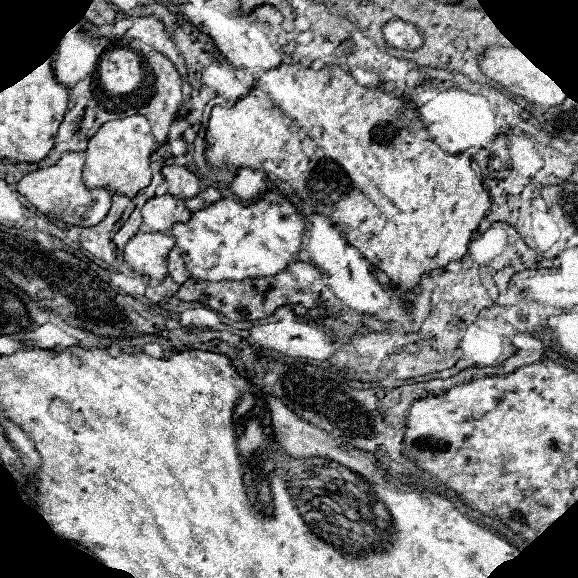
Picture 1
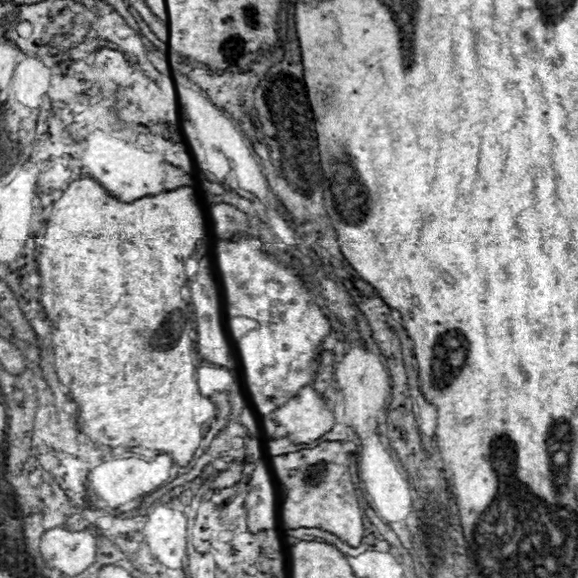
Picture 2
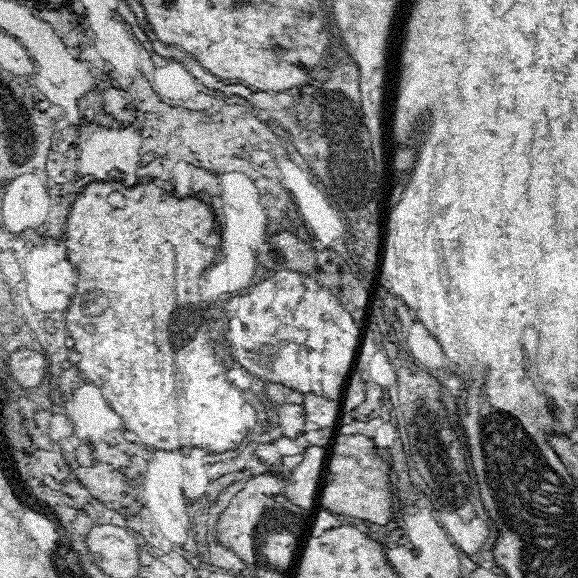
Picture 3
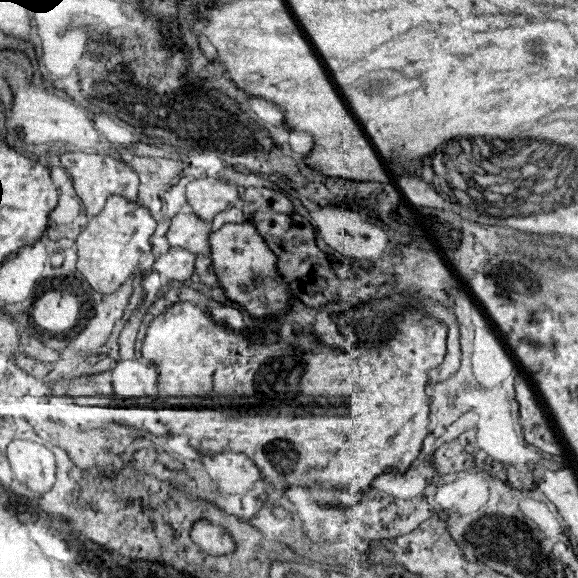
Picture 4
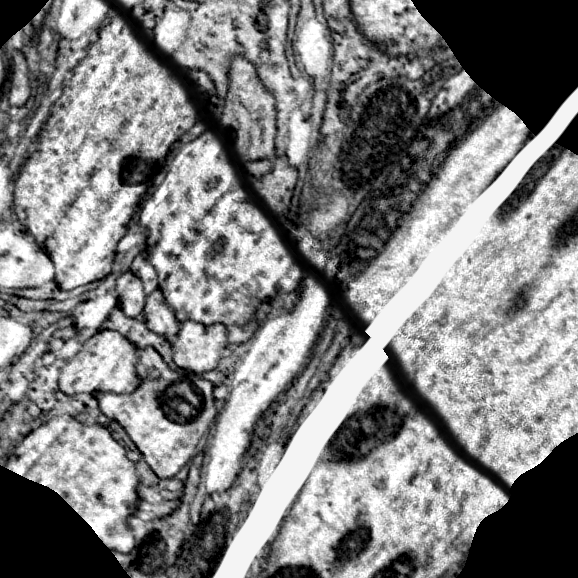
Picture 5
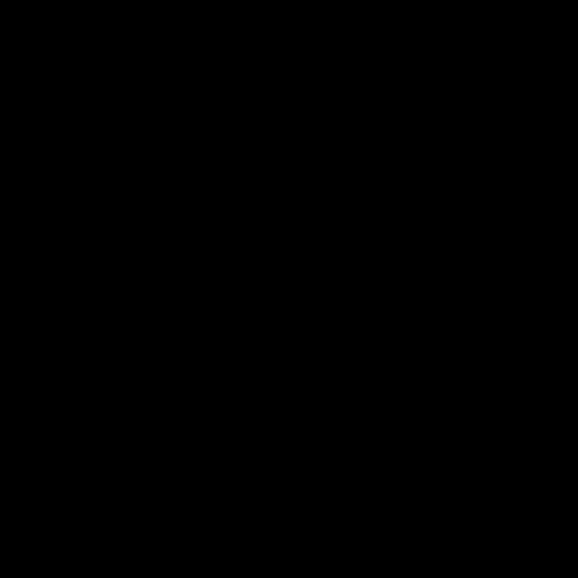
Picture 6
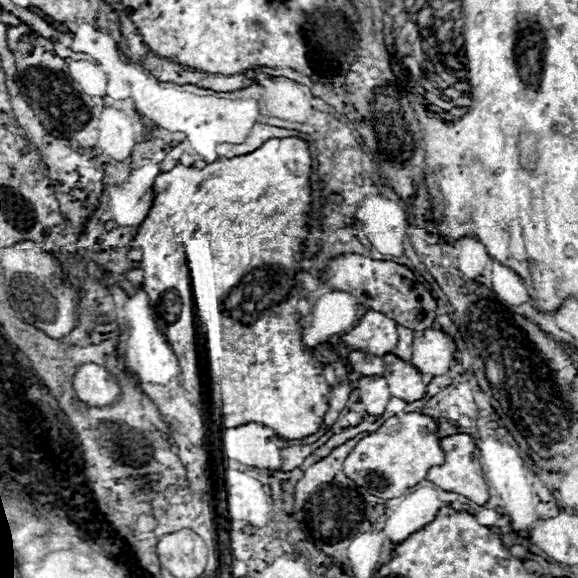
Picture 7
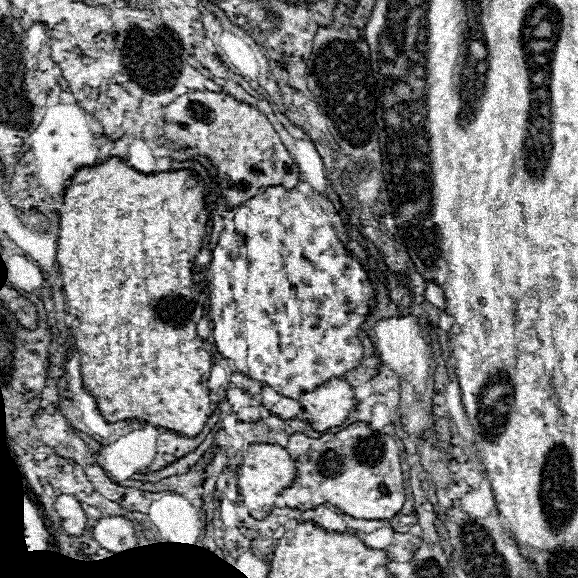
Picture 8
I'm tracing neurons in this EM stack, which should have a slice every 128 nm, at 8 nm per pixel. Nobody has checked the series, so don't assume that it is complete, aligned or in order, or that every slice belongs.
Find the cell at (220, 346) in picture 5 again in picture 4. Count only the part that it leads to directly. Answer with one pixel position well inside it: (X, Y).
(205, 197)

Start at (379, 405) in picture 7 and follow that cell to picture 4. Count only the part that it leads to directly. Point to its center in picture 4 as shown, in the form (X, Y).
(177, 265)

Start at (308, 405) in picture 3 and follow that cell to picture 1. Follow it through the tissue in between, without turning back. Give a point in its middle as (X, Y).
(161, 212)

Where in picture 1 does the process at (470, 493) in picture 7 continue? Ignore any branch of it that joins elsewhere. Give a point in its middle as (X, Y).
(57, 192)

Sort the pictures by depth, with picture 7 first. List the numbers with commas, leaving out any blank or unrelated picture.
7, 4, 1, 3, 2, 5, 8

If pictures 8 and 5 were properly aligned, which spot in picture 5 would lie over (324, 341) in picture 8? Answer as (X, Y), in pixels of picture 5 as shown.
(218, 281)

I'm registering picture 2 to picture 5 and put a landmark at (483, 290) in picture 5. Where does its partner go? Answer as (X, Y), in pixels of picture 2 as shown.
(445, 159)

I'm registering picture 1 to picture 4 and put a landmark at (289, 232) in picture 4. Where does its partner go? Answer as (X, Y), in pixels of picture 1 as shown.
(226, 301)

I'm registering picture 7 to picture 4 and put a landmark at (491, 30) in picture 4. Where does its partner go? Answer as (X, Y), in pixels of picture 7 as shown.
(568, 50)

